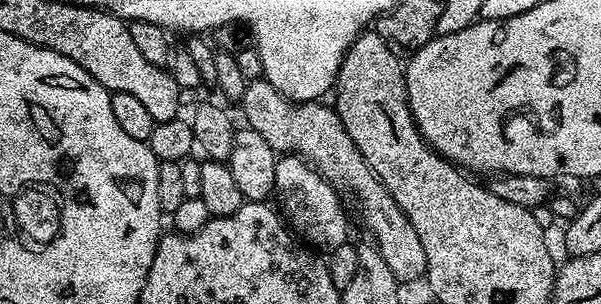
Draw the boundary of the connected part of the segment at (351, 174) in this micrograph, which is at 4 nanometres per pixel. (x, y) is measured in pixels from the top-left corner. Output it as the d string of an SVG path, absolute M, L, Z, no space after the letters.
M266 78L251 79L244 89L244 97L240 100L242 115L247 119L249 130L260 133L268 145L276 153L297 153L318 171L327 183L339 192L351 191L362 206L362 219L370 230L369 238L377 247L380 257L388 261L388 269L398 278L399 284L414 283L426 274L426 258L424 245L420 245L420 237L416 229L412 229L412 221L392 201L392 197L384 189L384 185L372 173L372 169L364 161L364 157L356 149L352 137L348 137L348 129L340 121L337 110L325 102L295 103L286 99Z

